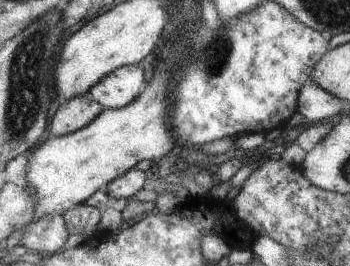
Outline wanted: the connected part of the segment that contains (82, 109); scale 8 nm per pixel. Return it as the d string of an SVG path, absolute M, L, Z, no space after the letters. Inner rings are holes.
M90 95L72 98L57 109L51 121L51 137L70 135L91 124L104 108L91 99Z

